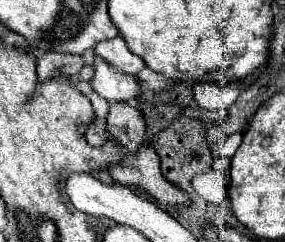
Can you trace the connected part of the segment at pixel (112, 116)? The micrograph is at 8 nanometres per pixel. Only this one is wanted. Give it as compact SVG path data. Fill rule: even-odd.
M109 104L107 116L107 132L123 146L129 148L129 154L137 154L137 150L147 144L145 120L143 114L129 104Z

